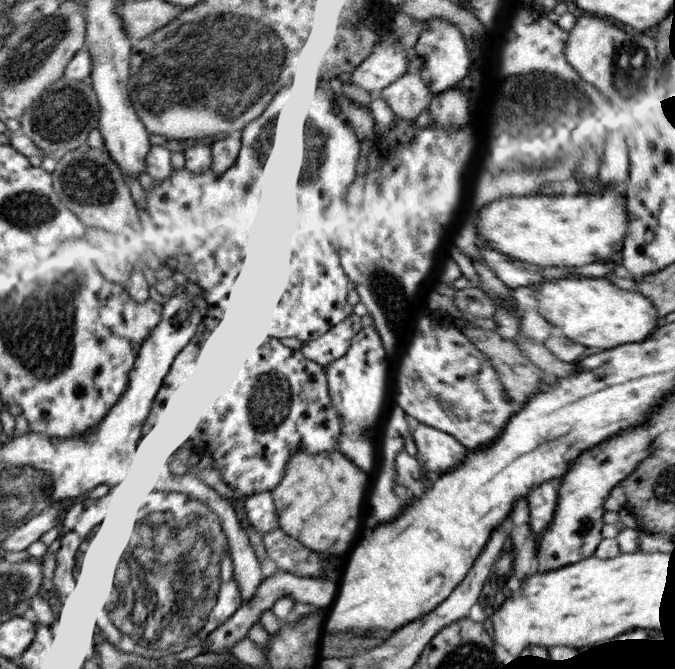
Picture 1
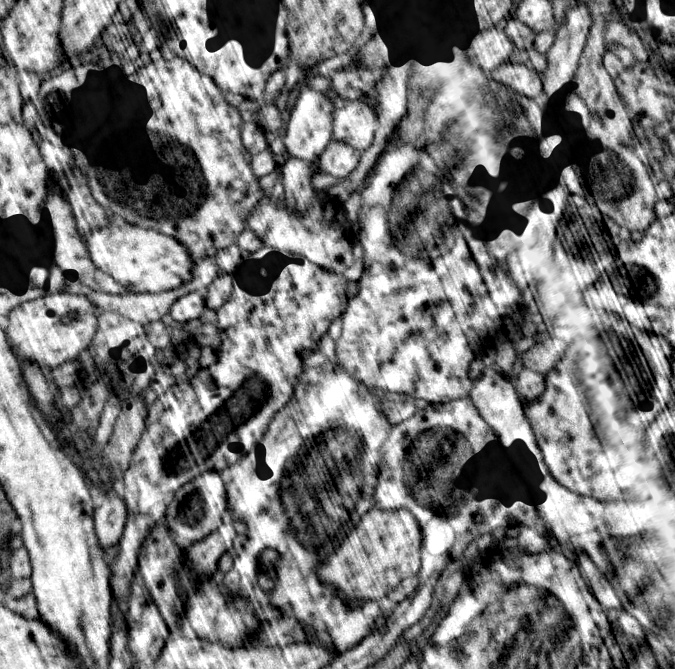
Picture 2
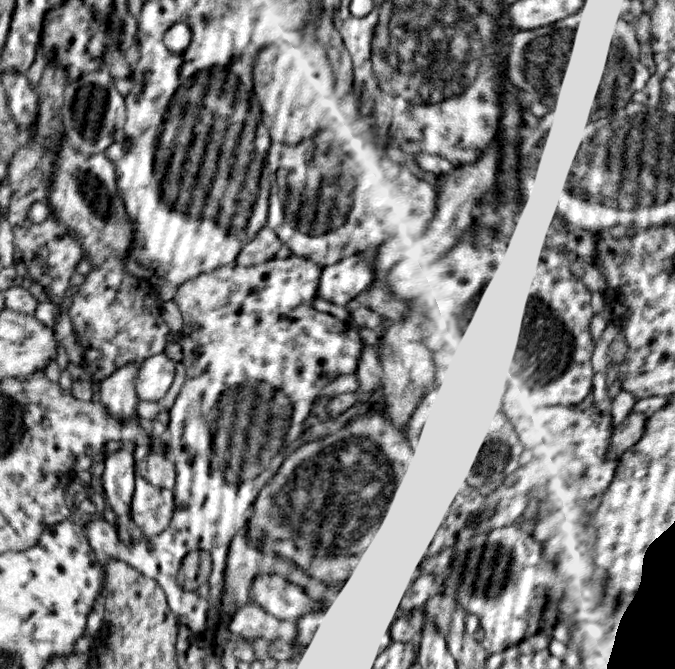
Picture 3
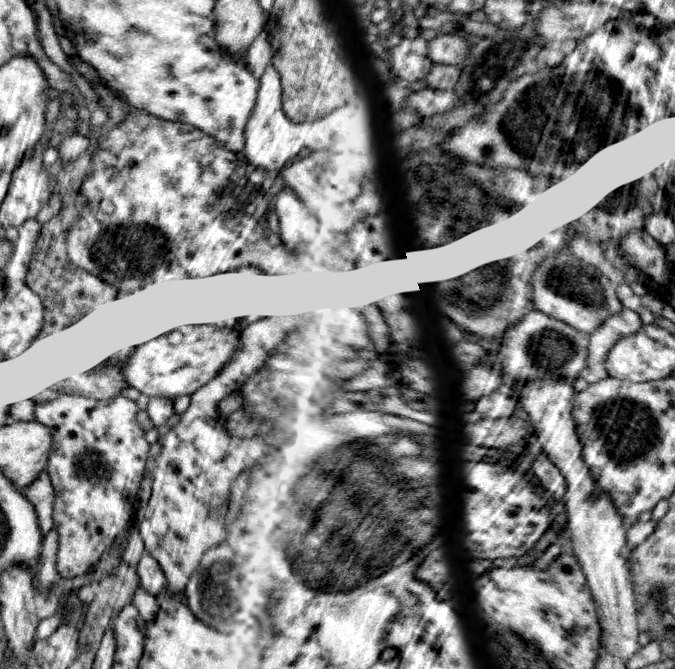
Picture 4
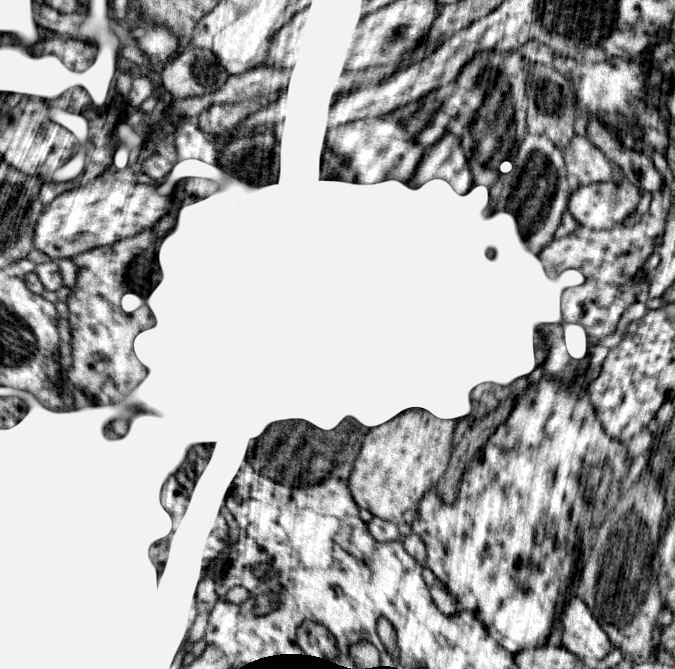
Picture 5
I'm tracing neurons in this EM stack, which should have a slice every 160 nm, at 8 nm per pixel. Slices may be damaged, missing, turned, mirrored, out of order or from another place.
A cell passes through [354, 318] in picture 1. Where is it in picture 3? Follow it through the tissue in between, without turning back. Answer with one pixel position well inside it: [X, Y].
[265, 244]

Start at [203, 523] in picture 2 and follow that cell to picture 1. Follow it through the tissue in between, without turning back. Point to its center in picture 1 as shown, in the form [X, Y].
[437, 449]

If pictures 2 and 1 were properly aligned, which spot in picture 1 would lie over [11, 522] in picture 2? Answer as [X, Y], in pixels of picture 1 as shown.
[630, 488]

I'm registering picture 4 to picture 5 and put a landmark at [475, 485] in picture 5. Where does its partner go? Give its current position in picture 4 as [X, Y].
[490, 589]

